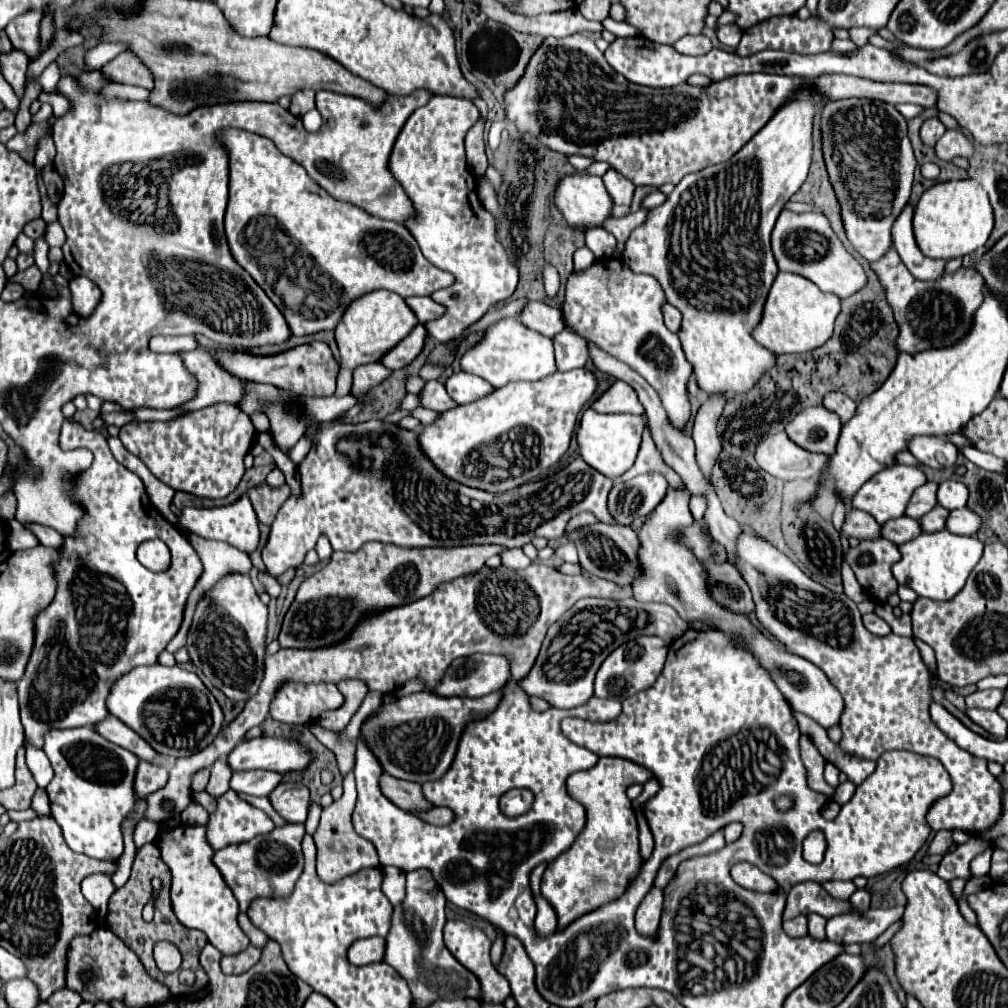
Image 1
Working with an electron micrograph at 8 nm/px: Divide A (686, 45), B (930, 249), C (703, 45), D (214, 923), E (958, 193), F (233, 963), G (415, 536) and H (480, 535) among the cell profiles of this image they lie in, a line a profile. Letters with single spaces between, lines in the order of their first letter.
A C
B E
D
F
G H

